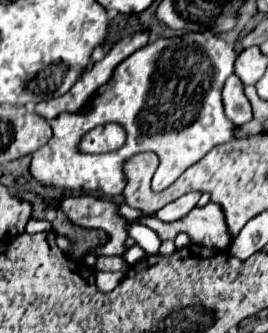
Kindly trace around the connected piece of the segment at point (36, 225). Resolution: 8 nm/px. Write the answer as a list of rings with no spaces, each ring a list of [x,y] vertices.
[[[30,218],[25,227],[25,232],[31,234],[49,231],[51,231],[51,223],[47,223],[47,221],[44,220],[36,220],[34,218]]]

